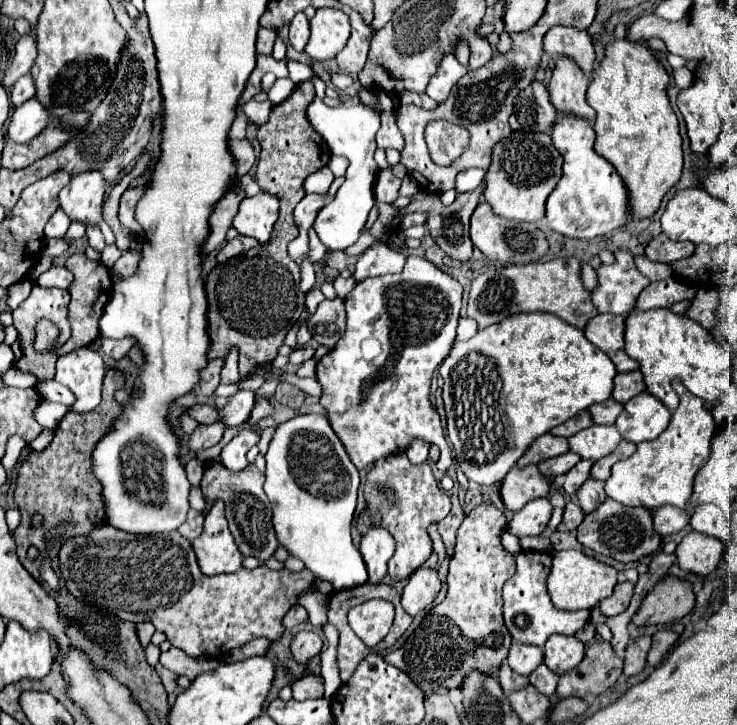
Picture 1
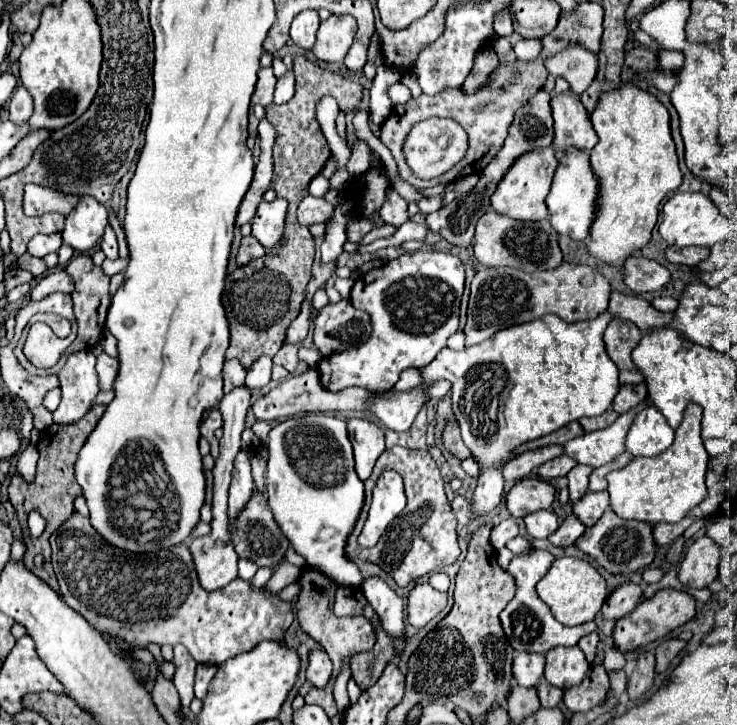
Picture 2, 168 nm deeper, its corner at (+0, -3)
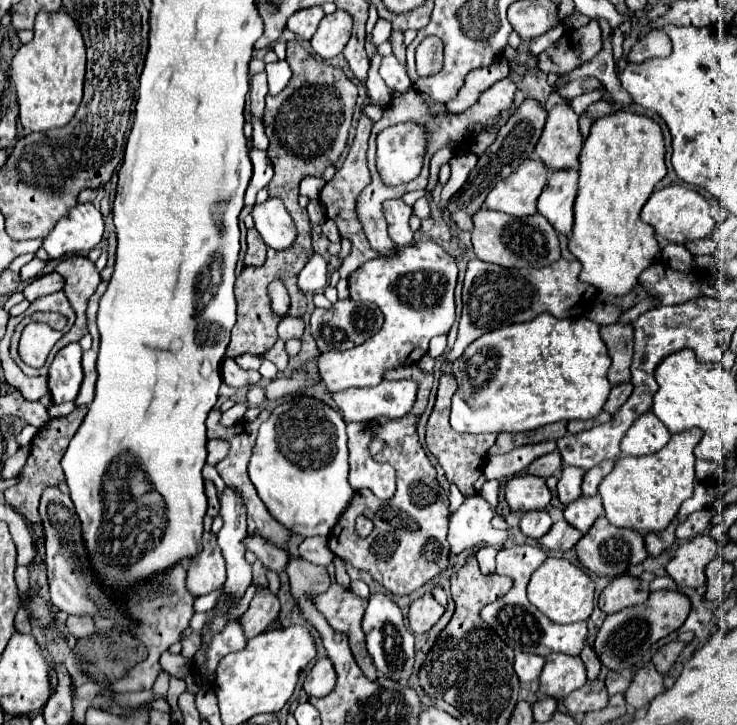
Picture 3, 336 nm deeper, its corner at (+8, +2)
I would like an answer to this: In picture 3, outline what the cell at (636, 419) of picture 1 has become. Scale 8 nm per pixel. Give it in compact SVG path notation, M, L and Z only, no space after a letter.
M649 411L643 413L643 417L639 417L625 433L621 449L625 455L651 455L661 451L669 439L671 433L667 427L663 427L663 423L659 423L659 419L655 419L655 415Z

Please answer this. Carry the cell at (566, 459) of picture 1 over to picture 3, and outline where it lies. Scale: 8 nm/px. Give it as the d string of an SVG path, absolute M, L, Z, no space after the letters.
M553 451L553 453L547 453L539 459L535 459L535 463L531 463L527 471L537 477L551 477L557 471L561 471L561 467L563 467L563 459L561 459L559 451Z

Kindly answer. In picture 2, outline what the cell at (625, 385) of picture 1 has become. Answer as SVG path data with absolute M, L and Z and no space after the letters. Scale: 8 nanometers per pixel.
M635 384L635 386L621 386L615 400L613 400L613 410L623 414L629 412L631 408L639 406L647 398L647 388L645 384Z

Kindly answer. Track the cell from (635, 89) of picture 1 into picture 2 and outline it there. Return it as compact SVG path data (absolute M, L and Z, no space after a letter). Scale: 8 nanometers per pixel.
M629 80L599 96L591 122L599 136L597 146L591 150L591 168L599 176L601 196L587 250L603 262L623 266L631 252L649 242L661 200L667 192L677 190L683 180L671 138L671 116L651 92L637 88Z

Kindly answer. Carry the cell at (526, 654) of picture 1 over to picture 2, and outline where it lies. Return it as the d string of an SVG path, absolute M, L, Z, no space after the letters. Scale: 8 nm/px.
M517 654L513 658L513 676L519 686L535 686L535 682L543 676L545 654Z

